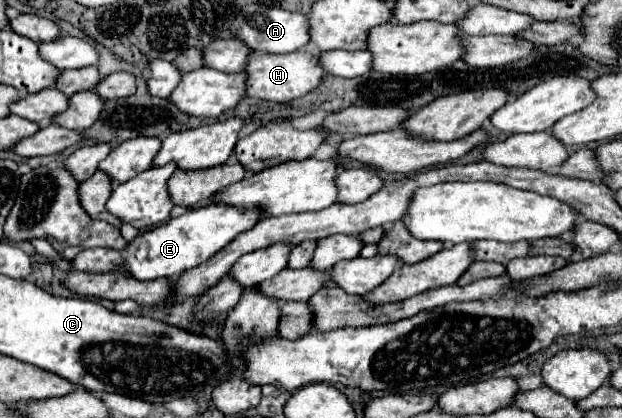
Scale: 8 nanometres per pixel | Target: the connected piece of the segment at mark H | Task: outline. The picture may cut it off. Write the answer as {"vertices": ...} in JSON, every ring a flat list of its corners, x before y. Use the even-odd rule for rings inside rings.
{"vertices":[[252,52,244,68,246,74,246,98,270,100,270,102,290,102,308,94,322,80,324,70,318,66,318,58,310,52,290,52,290,54,262,54]]}

